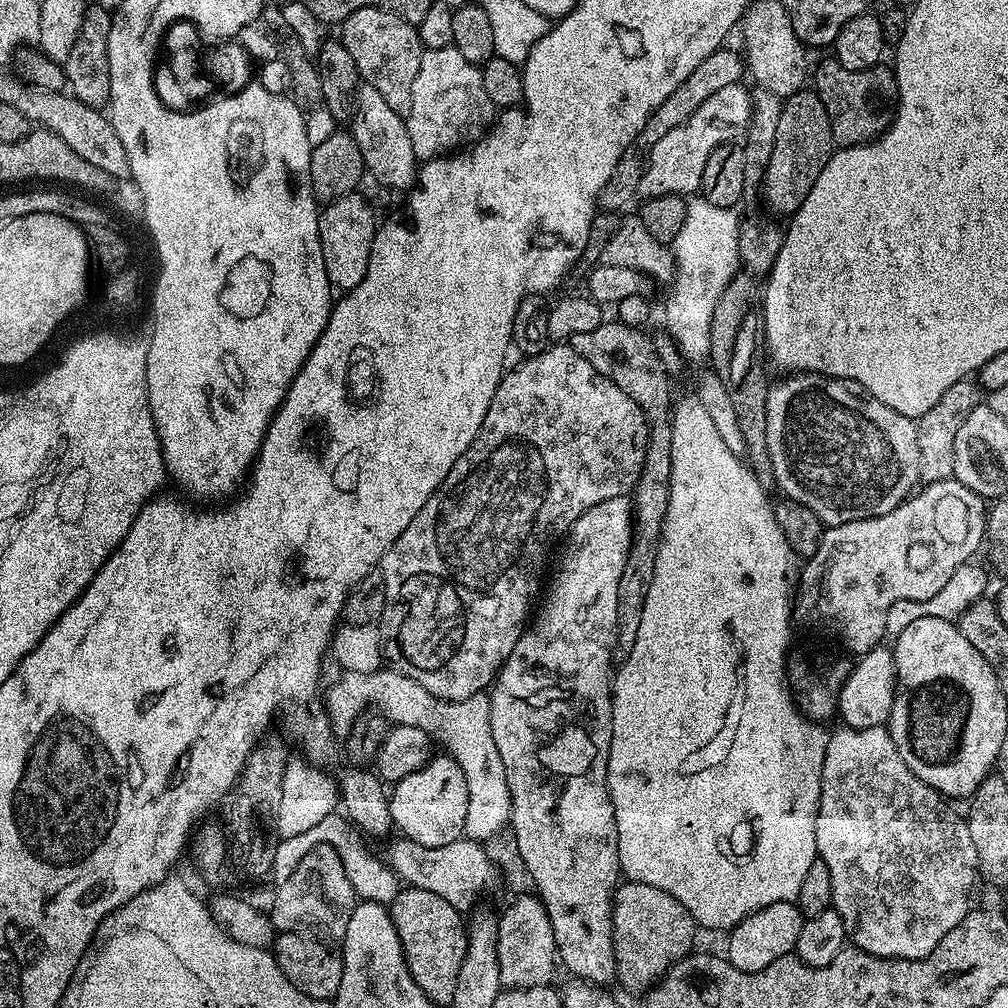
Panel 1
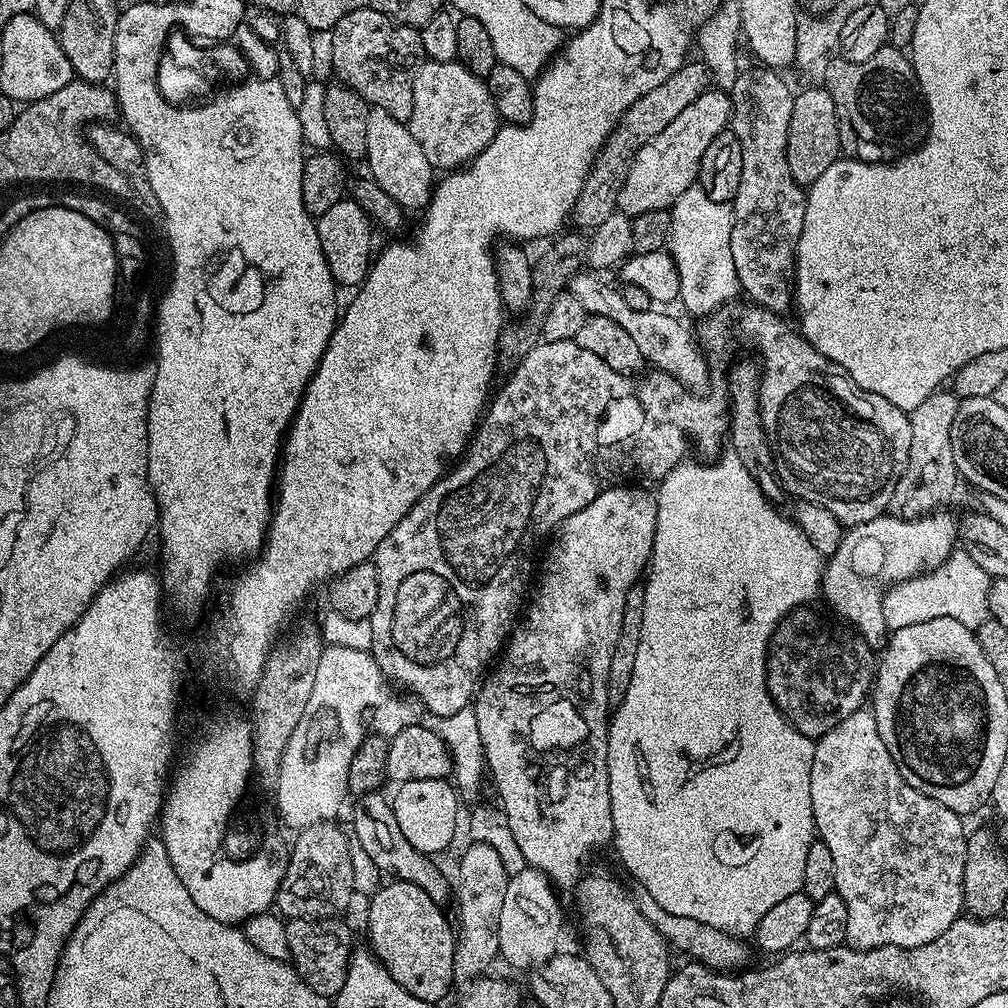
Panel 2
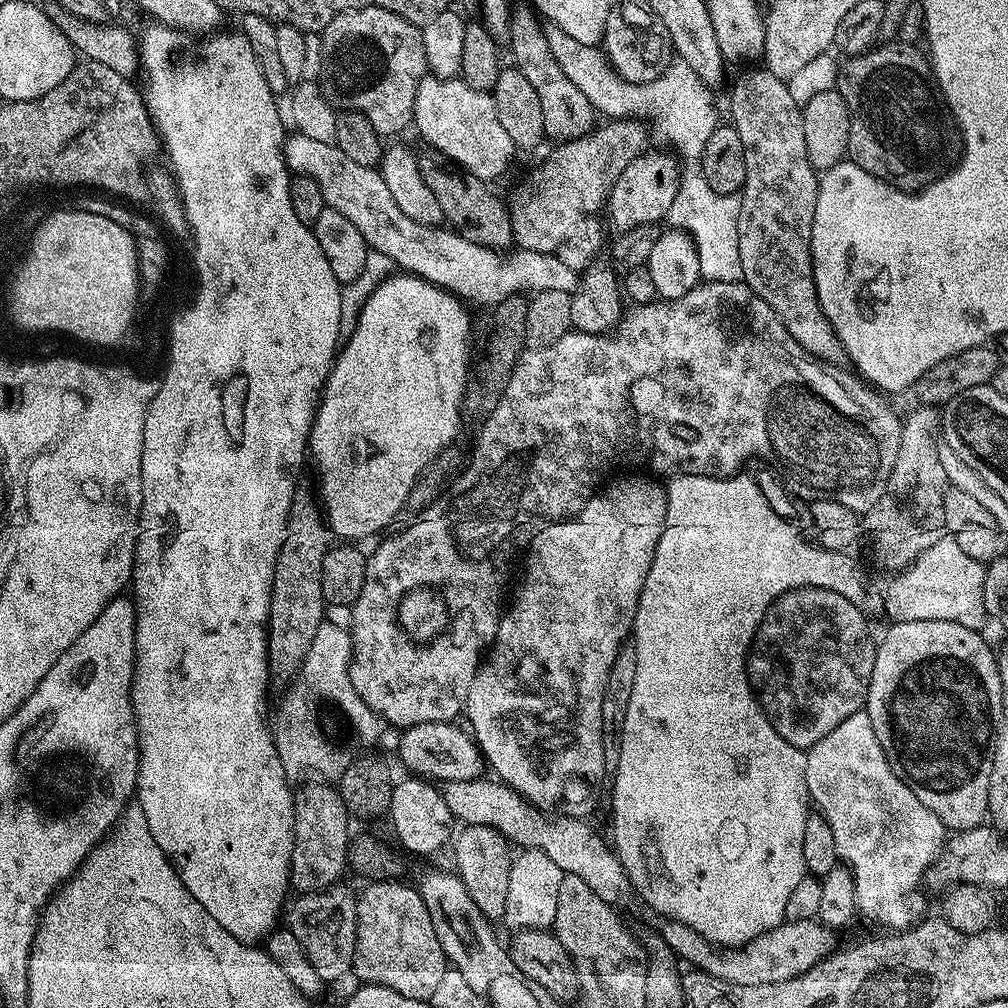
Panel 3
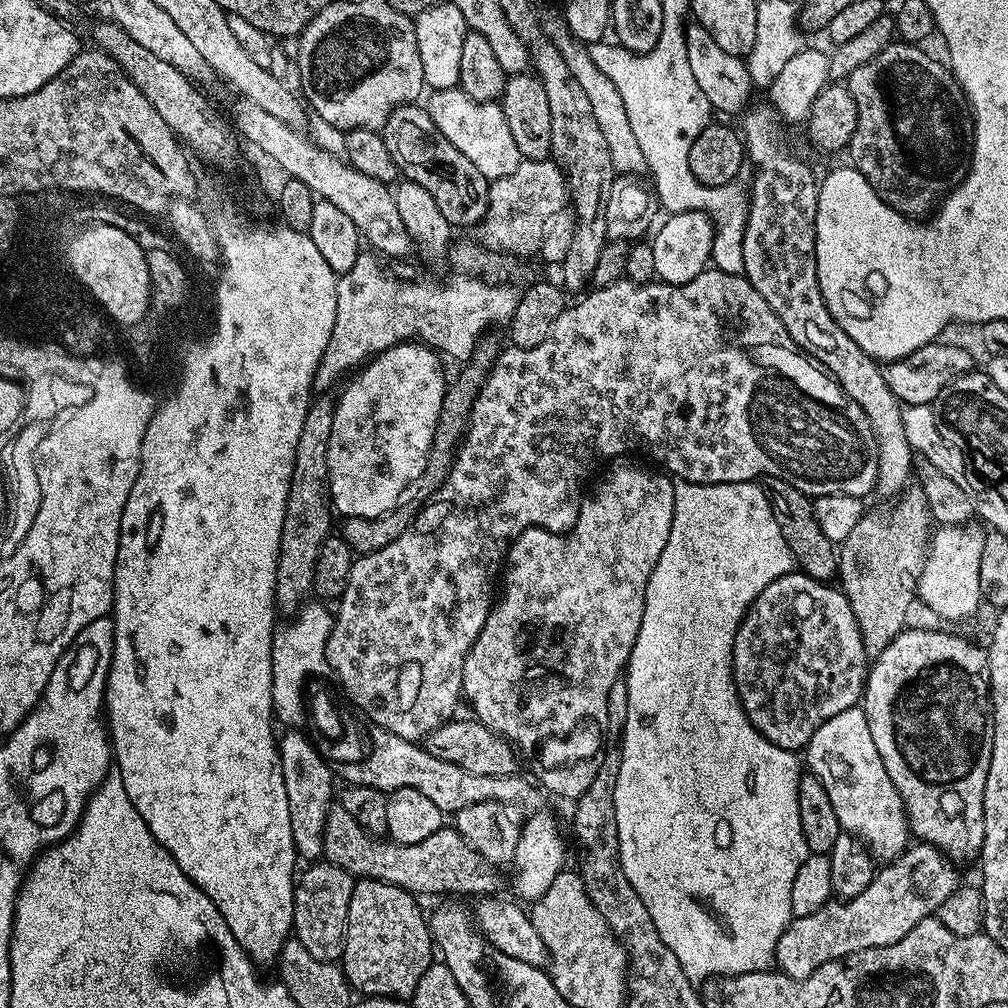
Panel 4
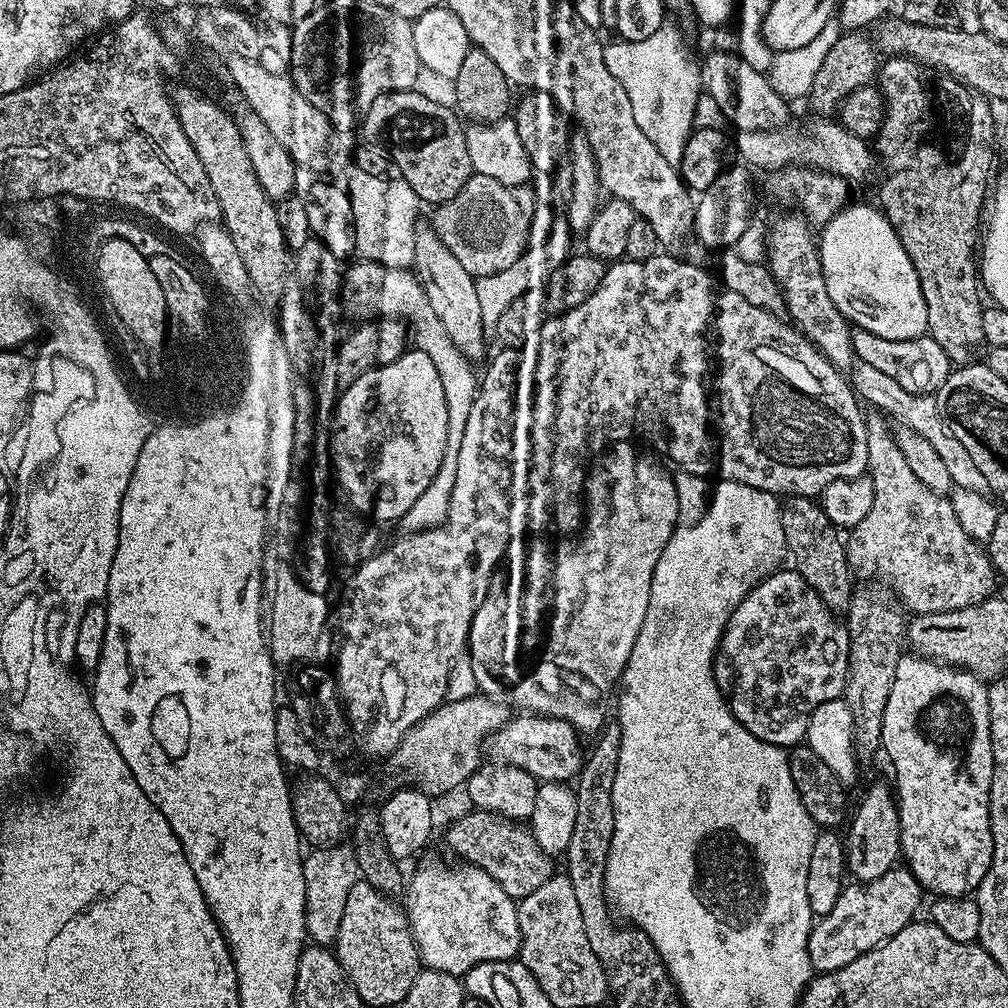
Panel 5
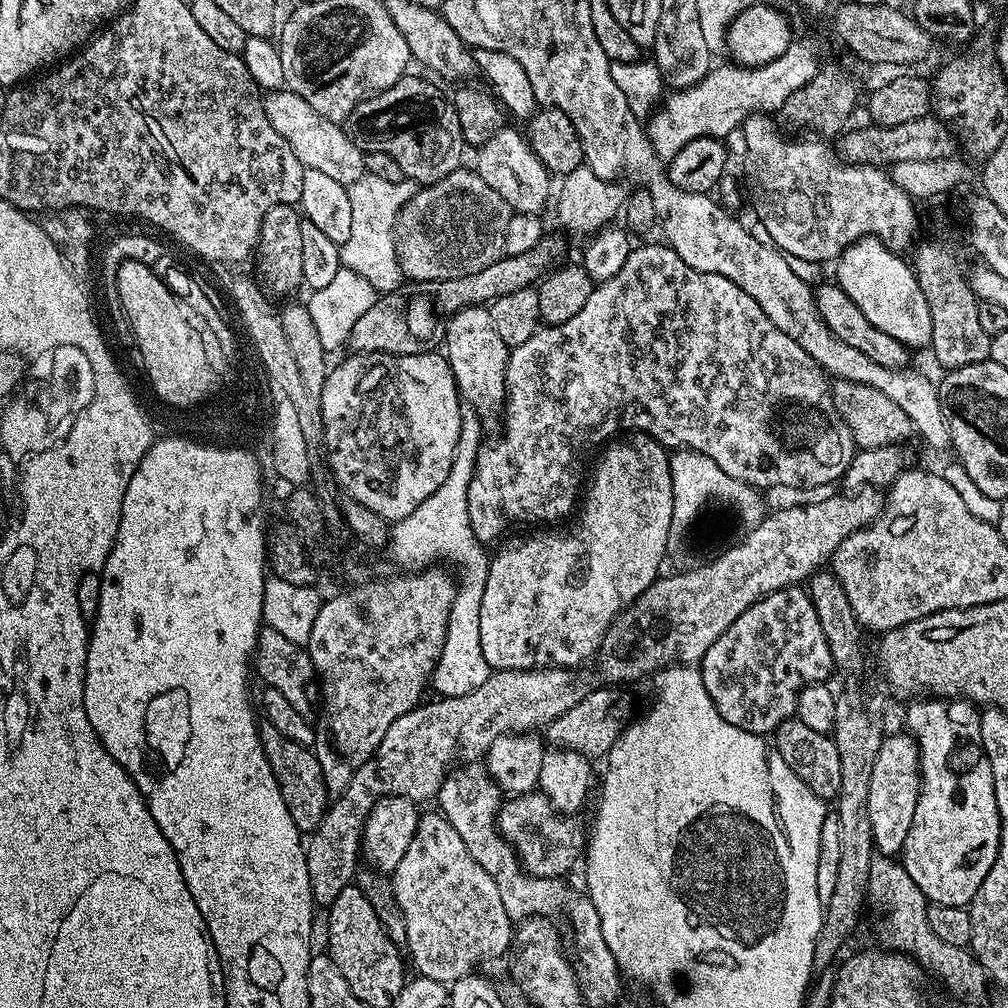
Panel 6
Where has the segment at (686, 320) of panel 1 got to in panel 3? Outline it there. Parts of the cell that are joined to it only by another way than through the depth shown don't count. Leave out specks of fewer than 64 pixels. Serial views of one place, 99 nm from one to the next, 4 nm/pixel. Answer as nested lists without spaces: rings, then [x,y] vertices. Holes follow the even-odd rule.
[[[692,166],[679,173],[674,200],[670,202],[666,220],[673,229],[687,232],[696,244],[698,266],[704,280],[743,281],[742,262],[738,259],[736,219],[740,213],[740,197],[735,192],[718,194],[710,190],[710,182]]]

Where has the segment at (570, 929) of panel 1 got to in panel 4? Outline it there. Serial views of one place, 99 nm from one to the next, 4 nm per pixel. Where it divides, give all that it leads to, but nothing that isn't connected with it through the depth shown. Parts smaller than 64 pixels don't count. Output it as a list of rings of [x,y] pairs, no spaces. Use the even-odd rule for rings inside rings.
[[[628,464],[625,468],[616,468],[596,489],[589,491],[587,495],[581,499],[580,502],[580,516],[576,519],[576,523],[571,530],[565,536],[559,536],[559,531],[549,530],[547,528],[527,528],[521,536],[517,538],[512,547],[509,548],[506,557],[506,571],[502,576],[502,584],[504,580],[504,593],[499,593],[498,599],[493,603],[492,609],[488,611],[488,617],[486,622],[482,626],[482,630],[478,634],[478,638],[474,642],[474,646],[466,654],[466,662],[464,663],[464,669],[462,670],[462,682],[464,683],[464,690],[462,693],[463,699],[472,703],[475,719],[479,720],[481,724],[485,724],[486,727],[492,732],[496,732],[499,736],[503,736],[505,740],[511,742],[517,749],[522,746],[532,745],[532,740],[548,736],[550,734],[562,734],[569,732],[572,728],[576,728],[576,724],[581,724],[580,714],[584,716],[597,716],[598,718],[604,717],[604,692],[610,691],[610,686],[614,686],[614,682],[621,679],[622,669],[627,665],[630,654],[634,650],[634,642],[638,638],[638,630],[642,626],[642,610],[644,609],[644,603],[646,602],[646,586],[650,582],[650,574],[654,570],[654,566],[658,566],[658,558],[662,554],[662,550],[666,547],[666,538],[670,538],[670,530],[672,529],[672,519],[674,518],[674,498],[676,497],[676,485],[671,475],[665,474],[663,471],[655,470],[656,472],[647,472],[644,468],[635,468],[634,465]]]

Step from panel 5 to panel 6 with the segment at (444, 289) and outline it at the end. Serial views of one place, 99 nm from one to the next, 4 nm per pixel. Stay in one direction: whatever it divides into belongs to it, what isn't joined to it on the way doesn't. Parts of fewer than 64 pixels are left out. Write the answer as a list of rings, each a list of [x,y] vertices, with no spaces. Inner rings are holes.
[[[473,306],[464,308],[460,312],[455,312],[453,316],[447,317],[446,327],[444,329],[444,344],[446,351],[446,363],[456,379],[454,387],[460,391],[461,399],[467,407],[475,412],[487,414],[487,412],[496,412],[505,407],[508,387],[506,386],[506,366],[508,365],[509,346],[502,342],[502,337],[498,330],[494,330],[494,321],[490,318],[487,307]]]

